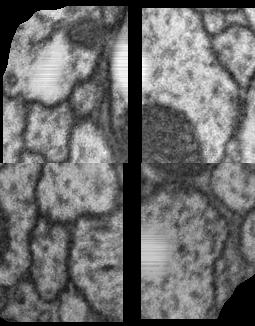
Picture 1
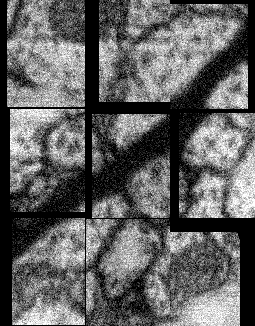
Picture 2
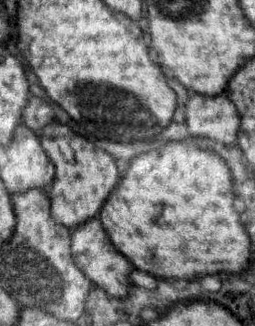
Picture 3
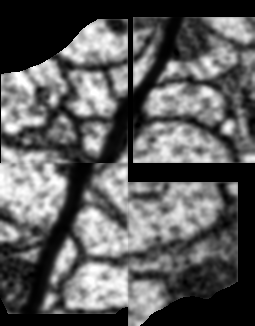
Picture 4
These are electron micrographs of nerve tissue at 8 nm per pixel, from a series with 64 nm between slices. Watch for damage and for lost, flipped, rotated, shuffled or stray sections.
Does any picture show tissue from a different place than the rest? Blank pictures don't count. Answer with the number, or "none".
none

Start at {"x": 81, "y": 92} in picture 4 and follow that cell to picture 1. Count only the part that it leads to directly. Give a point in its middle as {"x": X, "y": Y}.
{"x": 47, "y": 131}

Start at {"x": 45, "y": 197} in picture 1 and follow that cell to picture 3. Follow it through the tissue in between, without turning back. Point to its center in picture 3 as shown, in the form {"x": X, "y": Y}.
{"x": 82, "y": 178}

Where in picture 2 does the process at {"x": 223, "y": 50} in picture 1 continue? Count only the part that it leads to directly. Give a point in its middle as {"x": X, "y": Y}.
{"x": 149, "y": 5}

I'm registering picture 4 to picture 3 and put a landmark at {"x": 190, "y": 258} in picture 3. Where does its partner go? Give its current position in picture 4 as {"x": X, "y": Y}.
{"x": 211, "y": 186}

